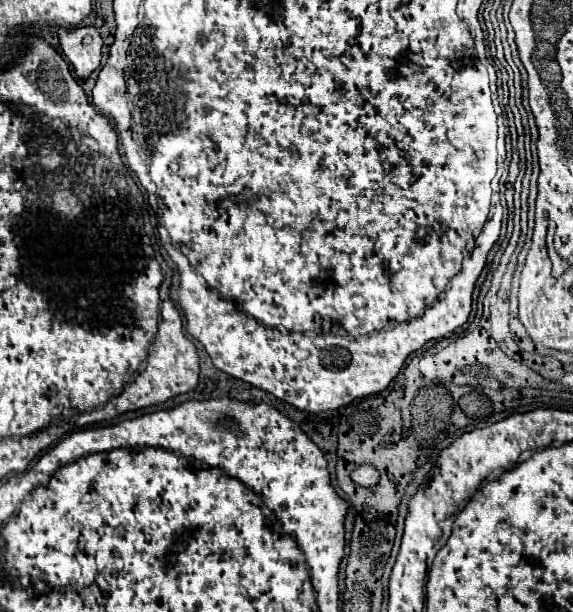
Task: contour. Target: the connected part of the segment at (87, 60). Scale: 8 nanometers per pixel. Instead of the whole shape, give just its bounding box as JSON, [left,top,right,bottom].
[58,25,102,79]

